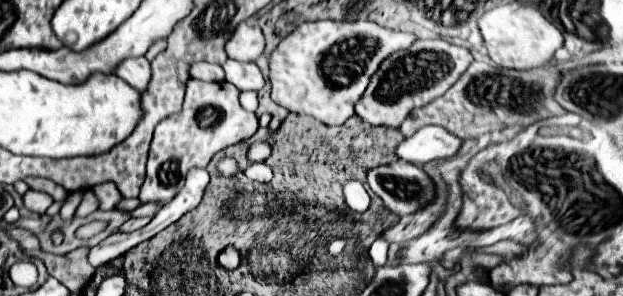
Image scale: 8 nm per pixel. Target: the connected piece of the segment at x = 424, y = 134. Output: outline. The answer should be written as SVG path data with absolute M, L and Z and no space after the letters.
M423 126L413 136L407 136L397 144L395 154L411 164L425 164L439 158L449 158L457 152L461 140L439 126Z

